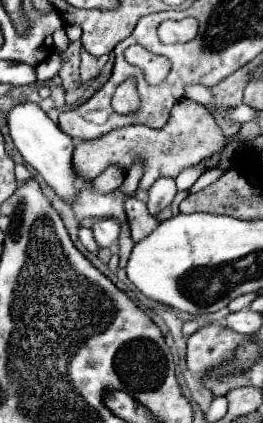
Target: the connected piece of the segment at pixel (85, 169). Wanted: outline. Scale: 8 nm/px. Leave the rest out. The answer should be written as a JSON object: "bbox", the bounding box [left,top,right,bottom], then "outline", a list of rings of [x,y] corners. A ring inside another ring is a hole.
{"bbox":[73,99,227,191],"outline":[[[181,99],[173,111],[171,119],[165,125],[165,129],[151,129],[145,125],[133,125],[115,129],[113,133],[107,133],[101,139],[95,141],[83,141],[75,147],[73,153],[73,165],[75,173],[83,181],[91,181],[93,177],[101,175],[103,169],[109,165],[117,165],[119,169],[129,169],[133,163],[143,165],[143,177],[139,181],[139,189],[147,191],[159,177],[177,177],[183,169],[197,165],[207,155],[217,153],[227,143],[227,137],[215,123],[213,115],[199,103],[191,99]]]}

